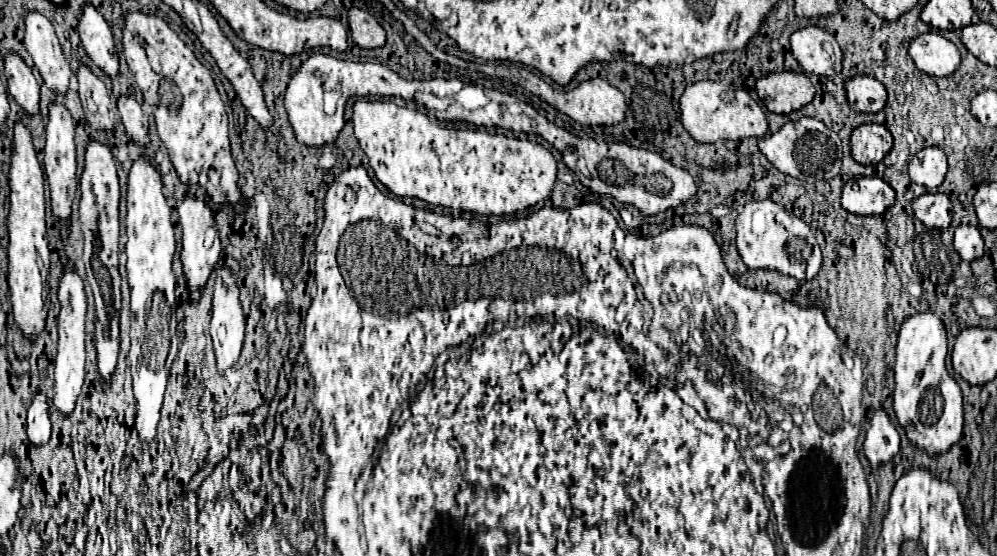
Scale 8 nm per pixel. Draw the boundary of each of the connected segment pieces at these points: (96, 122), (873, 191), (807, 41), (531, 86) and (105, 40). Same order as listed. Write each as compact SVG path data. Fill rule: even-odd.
M79 66L79 96L85 110L85 118L93 130L115 130L115 106L111 104L111 96L107 86L87 68Z
M857 178L857 190L851 188L851 182L845 184L843 188L843 198L841 204L847 212L851 214L859 214L859 216L875 216L875 214L883 214L889 206L895 204L895 190L881 178Z
M817 26L797 30L791 36L791 52L809 74L837 76L843 68L843 52L837 40Z
M521 68L521 84L525 86L525 90L537 94L547 104L551 104L559 112L567 114L569 118L573 118L575 122L585 124L585 126L613 126L613 124L623 122L625 112L627 112L627 100L623 96L623 92L619 92L615 86L611 86L607 80L601 80L601 78L587 80L587 82L579 84L575 90L563 92L563 90L553 90L549 82L535 76L531 70Z
M91 4L85 6L81 14L79 36L93 64L99 66L107 76L115 78L119 74L119 56L113 44L113 34L103 16Z

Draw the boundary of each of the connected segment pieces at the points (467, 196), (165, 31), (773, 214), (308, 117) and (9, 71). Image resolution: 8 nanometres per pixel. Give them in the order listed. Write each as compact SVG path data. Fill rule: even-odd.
M357 100L353 106L353 124L355 136L361 144L361 150L367 154L375 176L399 198L411 196L435 206L477 212L483 216L501 216L515 214L549 198L557 178L557 162L541 144L507 138L503 134L489 134L486 130L451 130L429 120L429 116L413 108L397 106L393 102Z
M127 14L123 48L129 70L143 92L143 100L153 108L159 138L167 146L179 180L187 186L201 186L213 204L231 204L241 212L245 198L239 190L239 172L231 156L227 112L209 70L165 20L151 14Z
M773 200L745 204L737 216L737 250L747 268L777 270L797 280L811 280L821 268L821 248L809 226Z
M313 54L305 64L301 64L299 72L289 80L285 92L285 108L289 112L289 122L295 128L295 136L301 144L311 148L321 148L325 144L333 144L345 126L345 100L349 96L401 96L403 100L415 100L415 92L429 92L437 98L449 98L459 92L459 80L429 80L429 82L407 82L397 76L391 68L373 64L373 62L343 62L329 54ZM329 90L341 90L339 108L333 116L323 112L323 94Z
M9 54L5 58L5 76L7 76L9 94L15 98L15 102L29 116L37 114L39 112L39 84L31 68L25 64L25 60L19 54Z

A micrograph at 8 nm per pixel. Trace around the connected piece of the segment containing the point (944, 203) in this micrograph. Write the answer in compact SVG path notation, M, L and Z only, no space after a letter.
M923 194L913 202L915 218L921 220L927 228L933 230L947 230L951 224L951 200L945 194Z

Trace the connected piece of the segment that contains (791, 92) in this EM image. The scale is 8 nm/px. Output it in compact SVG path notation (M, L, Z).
M799 72L769 74L767 78L757 80L755 90L765 106L775 114L789 114L799 110L815 96L811 80Z

